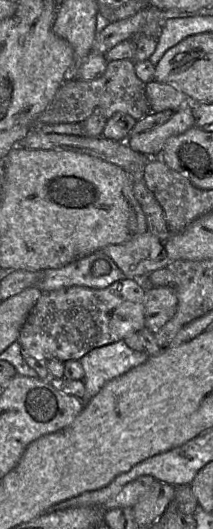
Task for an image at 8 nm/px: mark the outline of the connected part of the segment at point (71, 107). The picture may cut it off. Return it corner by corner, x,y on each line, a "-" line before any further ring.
120,59
108,62
103,75
94,80
83,81
79,78
64,80
51,102
37,117
33,127
46,124
81,123
93,112
100,112
106,119
116,113
128,114
137,121
151,112
146,96
146,84
136,75
133,60

